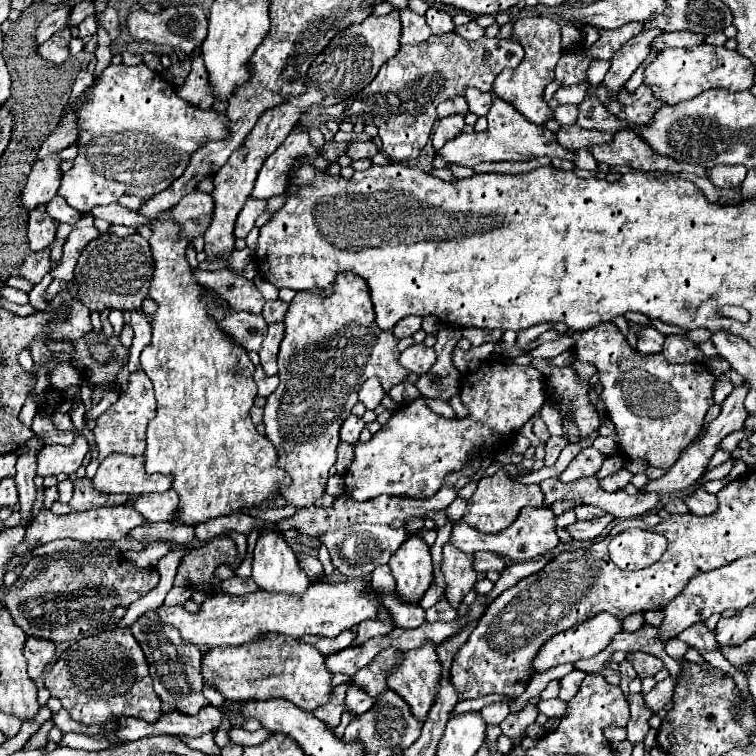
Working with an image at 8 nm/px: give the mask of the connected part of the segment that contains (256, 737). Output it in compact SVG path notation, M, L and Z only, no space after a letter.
M232 727L228 735L230 735L230 741L232 741L232 743L238 743L238 745L248 747L248 745L256 745L256 743L260 743L262 739L268 739L272 733L266 731L264 727L258 729L258 731L254 731L254 733L250 733L250 731L242 729L242 727Z

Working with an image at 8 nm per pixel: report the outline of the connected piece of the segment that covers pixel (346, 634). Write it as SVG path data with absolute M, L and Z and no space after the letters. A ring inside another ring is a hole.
M342 631L338 637L332 637L332 639L328 639L328 637L320 637L320 635L316 635L316 637L312 637L312 635L304 635L304 639L300 639L302 643L310 643L310 645L316 645L316 649L322 653L322 655L332 655L332 653L336 653L336 651L340 651L340 649L346 649L350 643L352 643L352 639L354 639L354 631Z

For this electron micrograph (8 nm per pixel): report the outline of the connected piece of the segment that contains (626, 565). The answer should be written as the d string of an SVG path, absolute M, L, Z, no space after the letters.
M626 529L612 535L608 551L620 569L644 569L666 551L666 537L644 529Z

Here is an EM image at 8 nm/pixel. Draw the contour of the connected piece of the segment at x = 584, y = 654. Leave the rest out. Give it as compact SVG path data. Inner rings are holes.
M600 613L588 619L588 623L580 623L570 627L568 631L554 635L534 659L534 671L546 671L560 663L576 663L580 659L588 659L600 653L612 641L612 635L622 631L622 621L616 615Z

